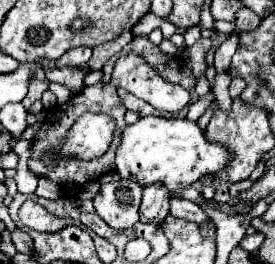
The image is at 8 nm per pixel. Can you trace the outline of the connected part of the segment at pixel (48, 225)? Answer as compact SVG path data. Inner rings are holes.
M26 200L20 208L20 220L24 226L38 230L38 232L60 232L61 229L73 224L72 220L56 218L56 216L46 212L42 206Z

